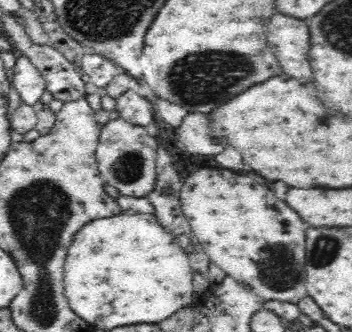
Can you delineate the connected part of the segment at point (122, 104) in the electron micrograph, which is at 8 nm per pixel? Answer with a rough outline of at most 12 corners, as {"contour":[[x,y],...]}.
{"contour":[[132,90],[116,99],[119,118],[141,127],[153,123],[155,103]]}

